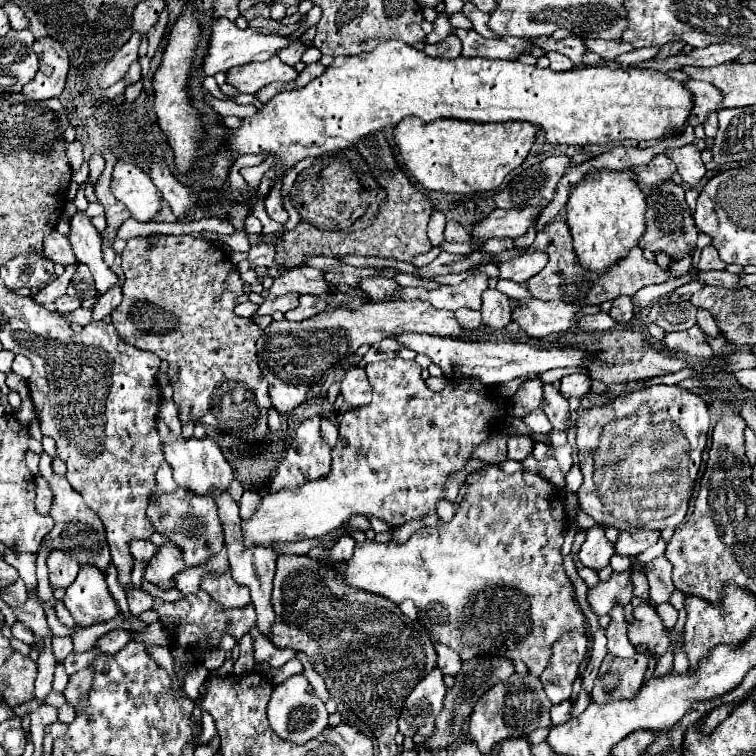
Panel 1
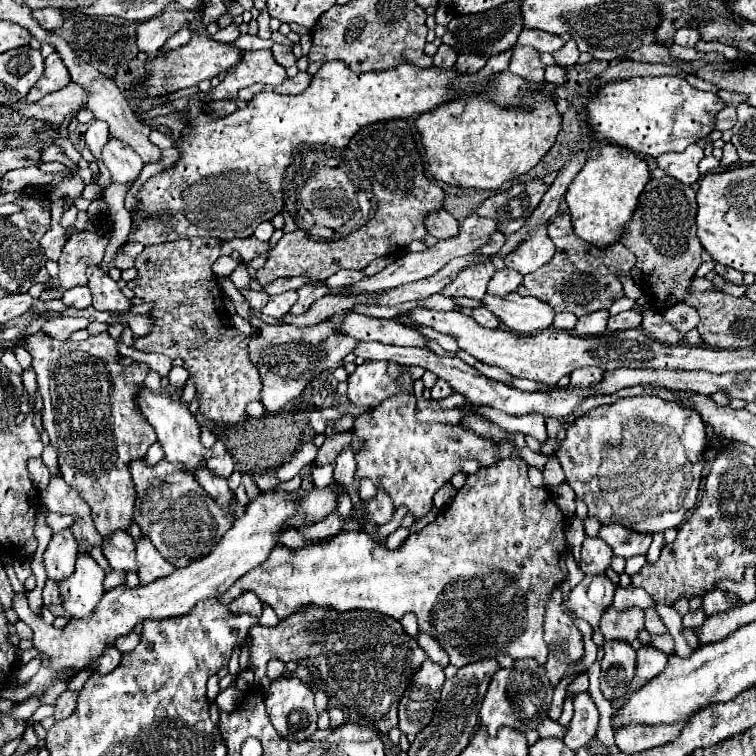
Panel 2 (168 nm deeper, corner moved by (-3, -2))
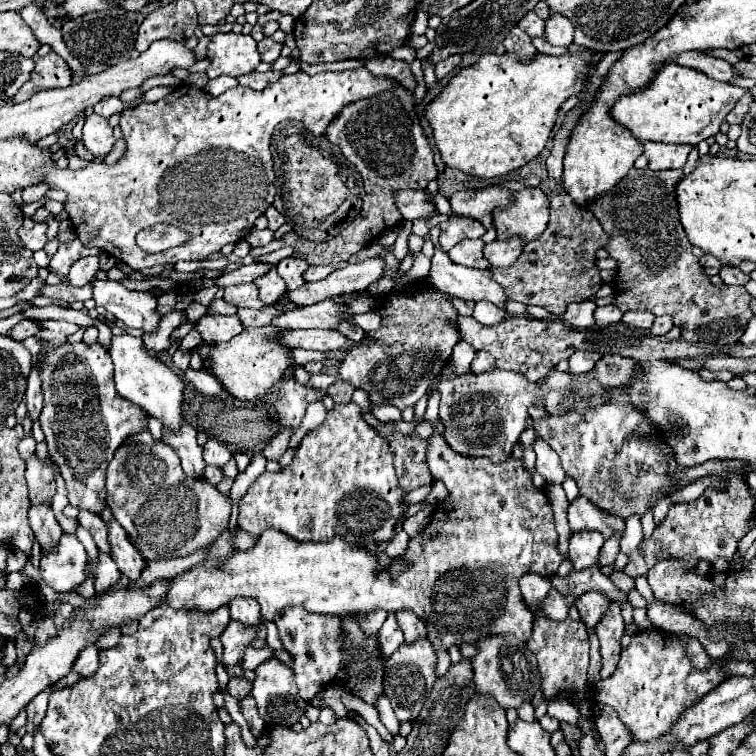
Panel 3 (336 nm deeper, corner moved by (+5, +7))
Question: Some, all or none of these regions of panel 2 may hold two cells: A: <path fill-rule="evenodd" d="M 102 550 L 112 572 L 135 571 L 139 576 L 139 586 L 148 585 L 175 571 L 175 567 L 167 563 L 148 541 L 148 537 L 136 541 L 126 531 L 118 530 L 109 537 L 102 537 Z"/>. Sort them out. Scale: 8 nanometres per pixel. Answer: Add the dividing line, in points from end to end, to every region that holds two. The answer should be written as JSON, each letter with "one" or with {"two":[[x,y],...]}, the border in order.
{"A":{"two":[[134,540],[135,556],[136,571]]}}

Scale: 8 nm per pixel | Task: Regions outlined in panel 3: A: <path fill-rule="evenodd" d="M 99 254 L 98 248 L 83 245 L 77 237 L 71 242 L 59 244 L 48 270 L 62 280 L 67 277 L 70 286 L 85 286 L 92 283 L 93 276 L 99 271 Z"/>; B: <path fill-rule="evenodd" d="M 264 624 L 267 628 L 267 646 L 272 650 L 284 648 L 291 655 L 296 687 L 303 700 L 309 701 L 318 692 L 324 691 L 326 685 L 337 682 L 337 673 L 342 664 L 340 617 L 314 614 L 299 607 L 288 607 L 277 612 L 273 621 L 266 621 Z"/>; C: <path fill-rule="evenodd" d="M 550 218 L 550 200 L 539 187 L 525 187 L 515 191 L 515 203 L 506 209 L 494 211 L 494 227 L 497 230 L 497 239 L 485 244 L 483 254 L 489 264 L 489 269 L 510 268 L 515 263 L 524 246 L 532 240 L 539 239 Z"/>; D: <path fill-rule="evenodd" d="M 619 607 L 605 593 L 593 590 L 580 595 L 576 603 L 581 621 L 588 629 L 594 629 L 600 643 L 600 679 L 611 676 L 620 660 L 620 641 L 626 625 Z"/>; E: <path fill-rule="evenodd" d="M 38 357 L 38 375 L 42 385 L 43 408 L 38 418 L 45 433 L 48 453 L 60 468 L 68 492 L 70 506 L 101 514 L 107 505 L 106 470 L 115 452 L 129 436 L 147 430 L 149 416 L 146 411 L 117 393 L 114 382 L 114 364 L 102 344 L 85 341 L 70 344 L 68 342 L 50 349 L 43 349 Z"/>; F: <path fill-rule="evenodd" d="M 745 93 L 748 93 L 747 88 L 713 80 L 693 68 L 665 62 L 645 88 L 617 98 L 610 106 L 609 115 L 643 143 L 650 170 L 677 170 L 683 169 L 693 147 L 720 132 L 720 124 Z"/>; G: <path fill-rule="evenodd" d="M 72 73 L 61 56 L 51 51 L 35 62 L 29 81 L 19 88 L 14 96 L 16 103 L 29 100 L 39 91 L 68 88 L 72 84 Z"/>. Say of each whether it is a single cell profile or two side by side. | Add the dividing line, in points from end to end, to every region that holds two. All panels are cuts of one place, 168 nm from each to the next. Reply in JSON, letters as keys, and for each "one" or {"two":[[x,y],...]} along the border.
{"A":{"two":[[96,255],[90,254],[77,259],[68,269],[67,276]]},"B":{"two":[[272,621],[278,630],[278,635],[284,647]]},"C":{"two":[[497,239],[517,238],[523,246]]},"D":{"two":[[612,602],[609,610],[594,629]]},"E":"one","F":{"two":[[643,143],[651,140],[694,146]]},"G":"one"}

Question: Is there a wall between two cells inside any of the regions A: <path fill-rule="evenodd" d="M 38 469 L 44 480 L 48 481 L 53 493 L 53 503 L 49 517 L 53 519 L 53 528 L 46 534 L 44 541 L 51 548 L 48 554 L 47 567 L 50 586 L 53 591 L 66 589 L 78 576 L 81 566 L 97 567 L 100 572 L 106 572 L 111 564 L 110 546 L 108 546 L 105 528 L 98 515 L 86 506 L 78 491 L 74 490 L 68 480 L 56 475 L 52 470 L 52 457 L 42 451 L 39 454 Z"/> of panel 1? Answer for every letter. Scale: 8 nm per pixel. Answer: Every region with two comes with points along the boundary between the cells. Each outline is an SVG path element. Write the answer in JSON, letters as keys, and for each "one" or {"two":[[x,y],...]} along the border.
{"A":{"two":[[51,550],[56,548],[65,551],[81,565]]}}

